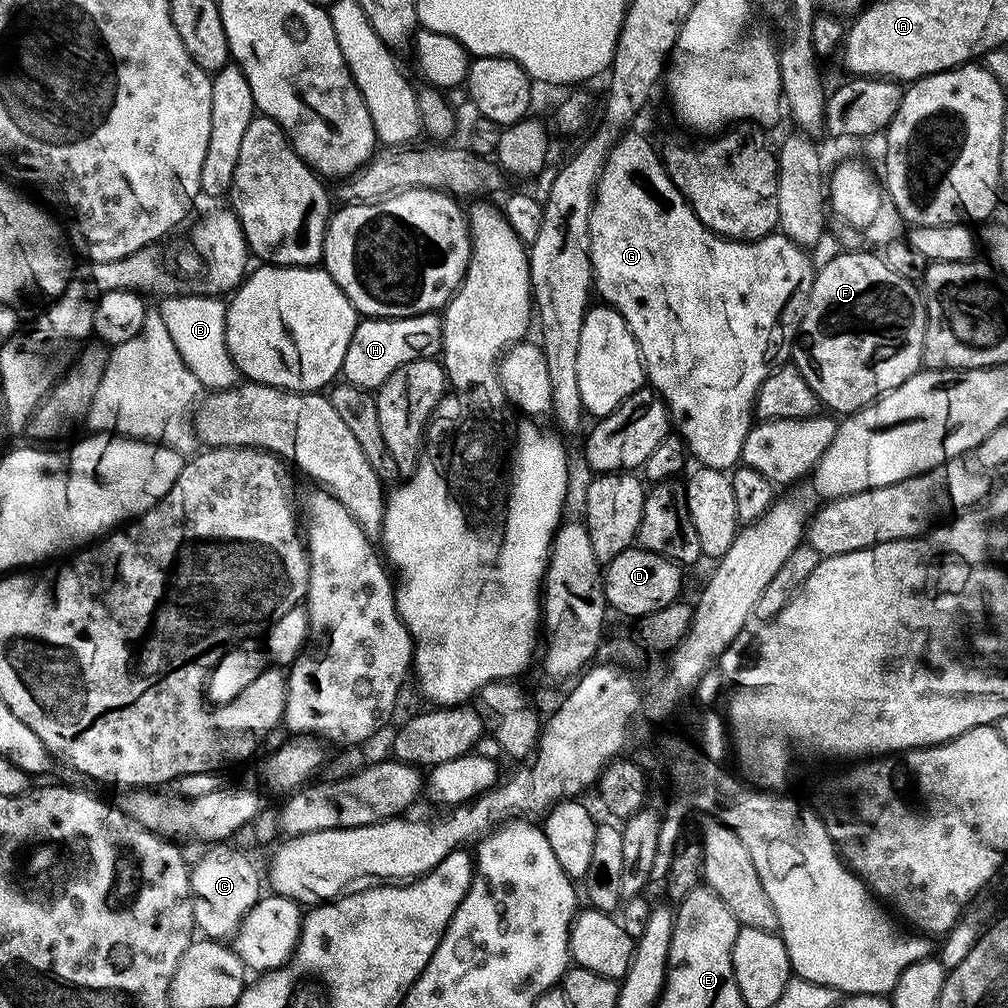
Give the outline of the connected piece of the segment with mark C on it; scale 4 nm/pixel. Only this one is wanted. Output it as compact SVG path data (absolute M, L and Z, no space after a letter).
M227 841L211 843L200 860L191 867L195 925L207 939L230 940L240 930L244 916L262 895L260 874L245 851Z

